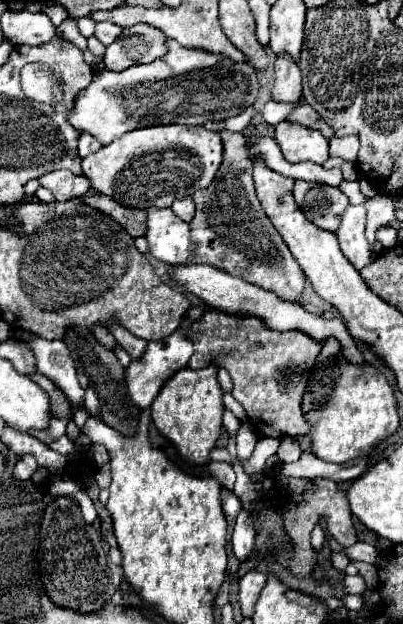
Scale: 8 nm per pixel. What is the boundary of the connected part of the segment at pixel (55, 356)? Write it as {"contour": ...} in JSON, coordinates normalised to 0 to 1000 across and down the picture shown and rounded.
{"contour":[[[57,532],[52,545],[62,545],[92,574],[92,590],[102,599],[122,603],[151,625],[156,631],[176,641],[181,651],[196,651],[206,644],[206,622],[191,609],[186,596],[186,580],[151,545],[112,545],[102,538]]]}

